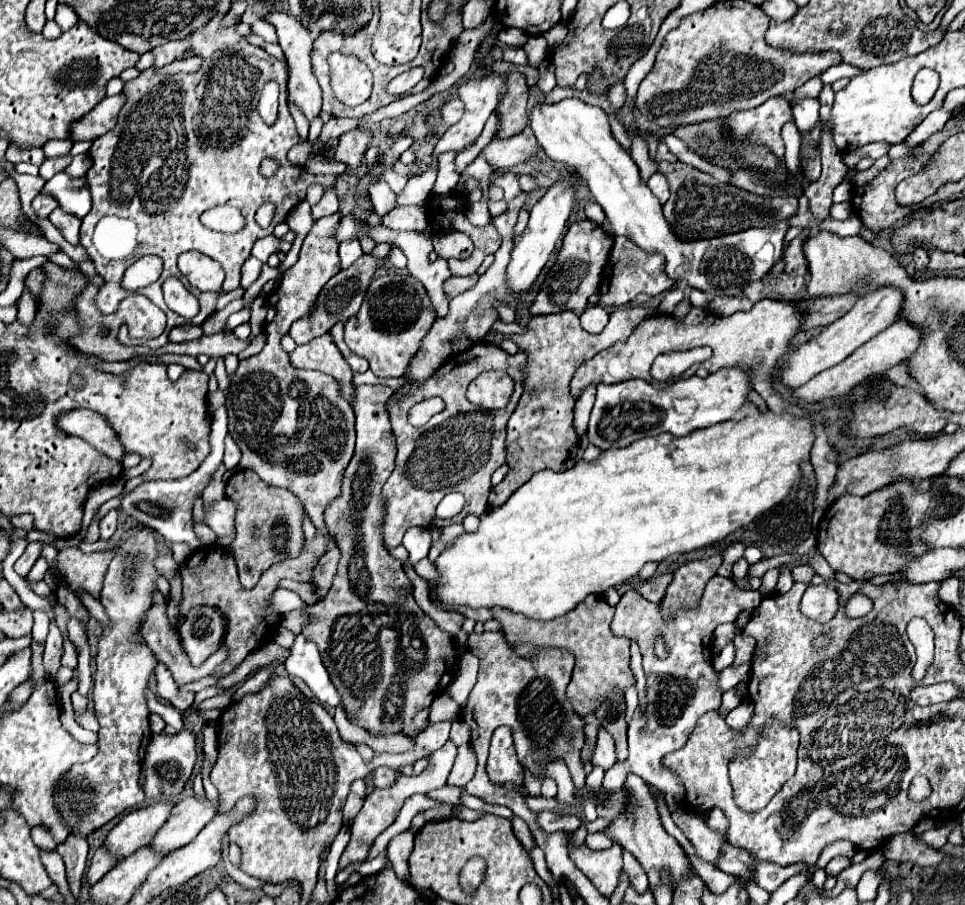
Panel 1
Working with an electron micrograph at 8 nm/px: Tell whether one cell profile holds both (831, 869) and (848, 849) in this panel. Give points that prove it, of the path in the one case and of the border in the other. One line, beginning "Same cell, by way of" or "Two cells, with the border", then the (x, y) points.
Two cells, with the border (824, 869), (838, 855), (844, 855), (852, 859)

